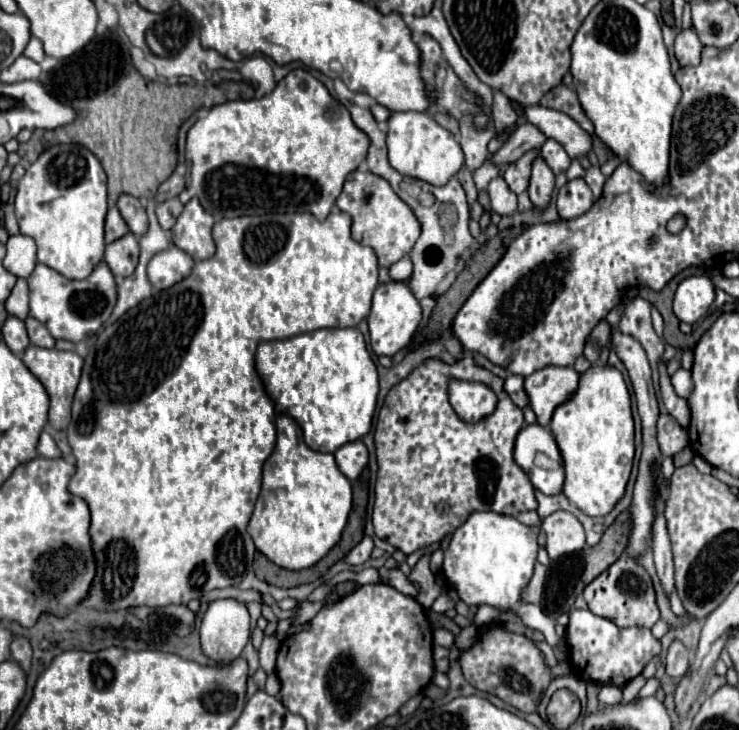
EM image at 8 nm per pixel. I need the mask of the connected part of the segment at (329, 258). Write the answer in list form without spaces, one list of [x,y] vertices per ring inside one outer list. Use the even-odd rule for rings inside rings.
[[[306,211],[243,215],[217,221],[213,227],[217,253],[213,257],[197,261],[189,277],[169,289],[155,291],[151,297],[143,299],[137,307],[129,309],[121,319],[99,333],[95,345],[85,357],[81,381],[73,401],[73,419],[67,427],[67,439],[77,465],[77,473],[69,481],[69,491],[85,499],[91,509],[91,539],[97,557],[95,585],[91,587],[91,597],[83,601],[85,607],[93,607],[99,611],[117,611],[135,605],[187,605],[191,599],[199,599],[205,591],[237,587],[243,581],[255,555],[255,545],[247,533],[247,523],[261,491],[261,467],[275,447],[277,433],[275,405],[255,369],[255,351],[263,341],[287,339],[323,327],[357,327],[369,315],[371,297],[377,287],[379,265],[375,251],[371,247],[359,245],[351,237],[351,223],[351,217],[343,211],[333,211],[325,221],[319,221],[315,215]]]

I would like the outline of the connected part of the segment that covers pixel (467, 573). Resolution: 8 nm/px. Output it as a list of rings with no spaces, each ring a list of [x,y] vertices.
[[[473,513],[451,537],[445,549],[443,577],[459,593],[459,599],[469,607],[491,605],[503,613],[513,611],[521,621],[545,635],[549,645],[557,645],[555,623],[535,603],[521,599],[527,583],[533,577],[537,563],[537,535],[539,527],[523,525],[515,517],[501,513]]]

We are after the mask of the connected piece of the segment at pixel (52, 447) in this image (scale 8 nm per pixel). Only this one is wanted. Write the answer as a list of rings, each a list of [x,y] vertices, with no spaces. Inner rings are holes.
[[[43,431],[43,433],[41,433],[37,451],[39,451],[39,455],[43,455],[43,457],[61,457],[61,453],[59,453],[59,449],[57,449],[57,445],[55,445],[55,441],[53,441],[53,437],[51,437],[49,431]]]

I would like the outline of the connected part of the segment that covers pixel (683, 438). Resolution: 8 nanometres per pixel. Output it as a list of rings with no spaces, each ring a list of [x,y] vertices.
[[[661,415],[657,421],[657,443],[663,457],[673,457],[689,445],[689,435],[671,415]]]

